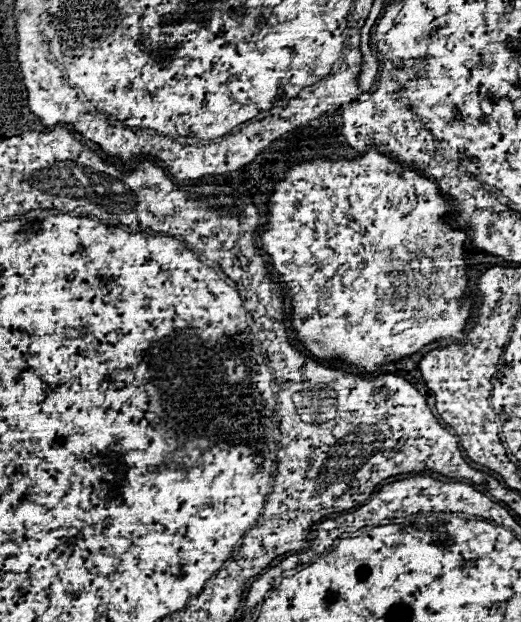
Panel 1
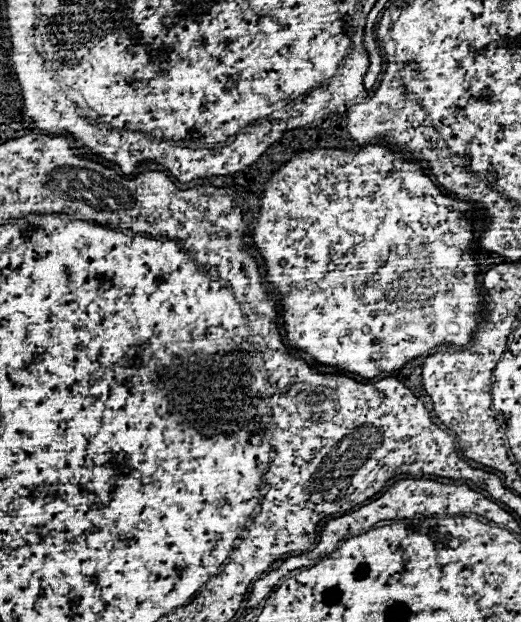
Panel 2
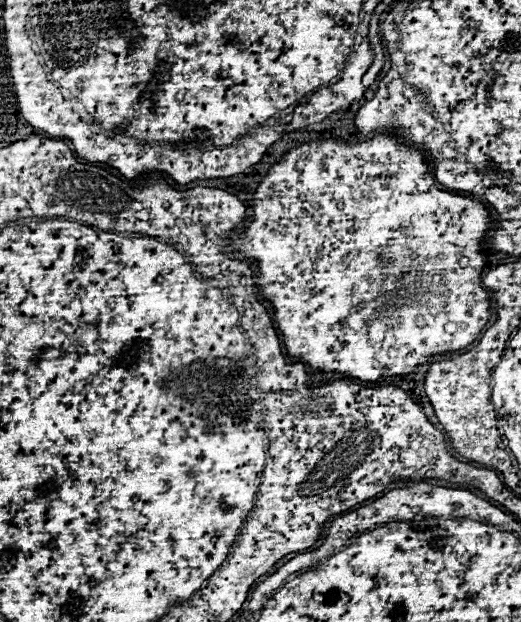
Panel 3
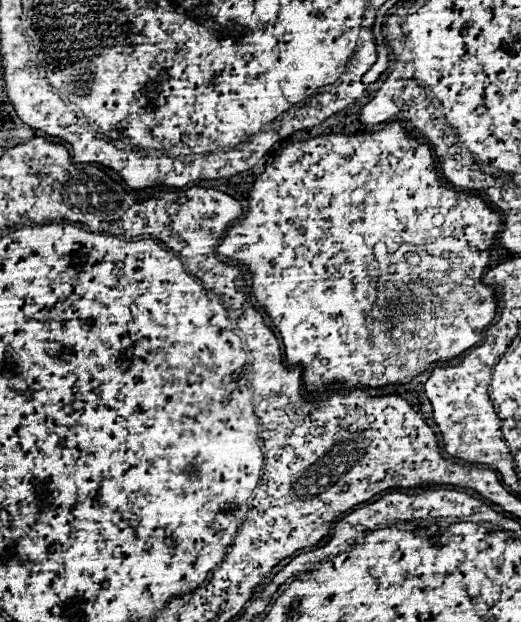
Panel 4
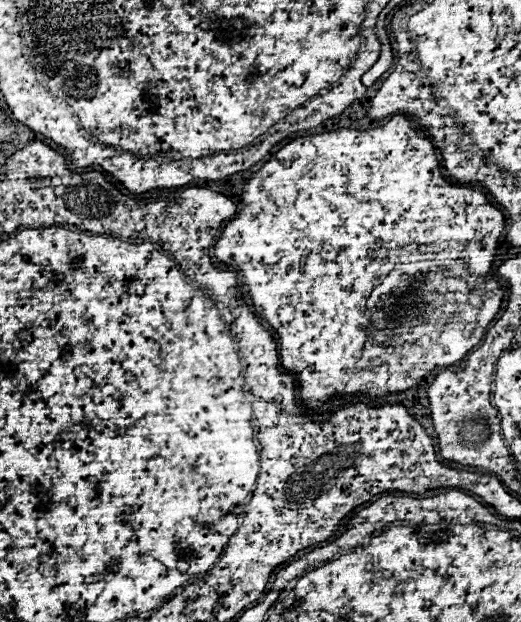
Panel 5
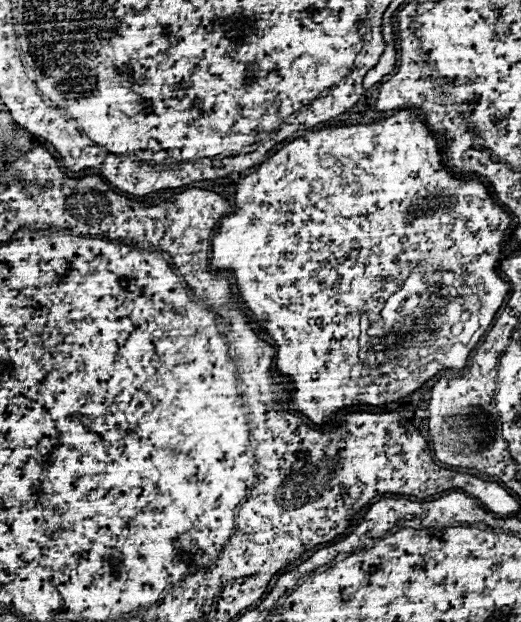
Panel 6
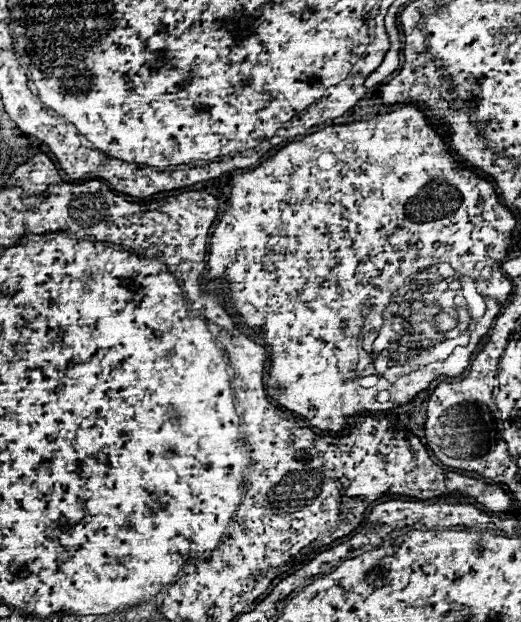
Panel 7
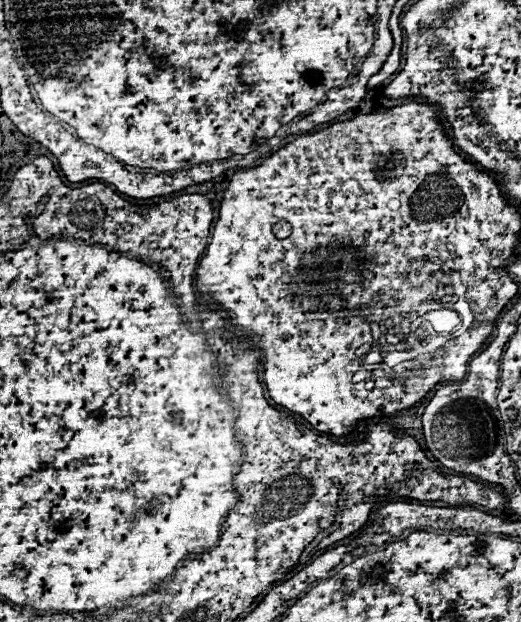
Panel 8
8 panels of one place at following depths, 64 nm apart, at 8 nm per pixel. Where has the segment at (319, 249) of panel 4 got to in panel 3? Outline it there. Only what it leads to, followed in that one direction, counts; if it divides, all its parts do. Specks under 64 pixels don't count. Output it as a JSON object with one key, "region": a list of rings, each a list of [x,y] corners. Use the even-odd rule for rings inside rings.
{"region":[[[378,134],[368,142],[360,144],[340,144],[334,140],[318,140],[310,144],[302,144],[288,154],[282,156],[278,164],[270,168],[256,190],[254,198],[254,220],[248,228],[244,228],[238,238],[226,248],[228,252],[236,252],[242,258],[254,258],[260,268],[258,286],[264,300],[272,302],[276,310],[276,322],[284,336],[286,348],[290,356],[298,356],[308,362],[312,370],[328,372],[328,374],[346,374],[352,378],[376,382],[388,376],[410,374],[418,364],[428,362],[430,356],[442,352],[454,352],[472,344],[484,324],[490,318],[490,294],[482,288],[480,274],[486,264],[486,256],[482,254],[486,244],[486,234],[490,230],[490,212],[478,202],[452,192],[442,190],[436,180],[428,174],[428,166],[424,162],[422,152],[416,148],[408,148],[400,144],[392,134]]]}

